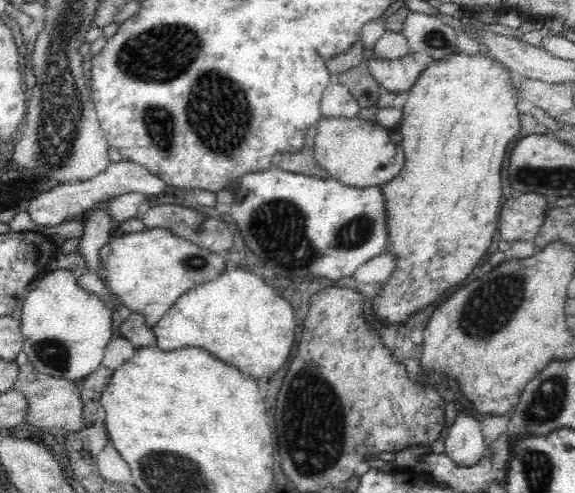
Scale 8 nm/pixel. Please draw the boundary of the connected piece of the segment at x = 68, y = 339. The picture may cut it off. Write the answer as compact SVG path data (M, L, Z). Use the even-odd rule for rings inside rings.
M63 268L47 270L26 293L21 310L22 360L31 362L38 371L78 383L102 365L107 343L111 341L111 308L97 294L79 286L77 273Z

